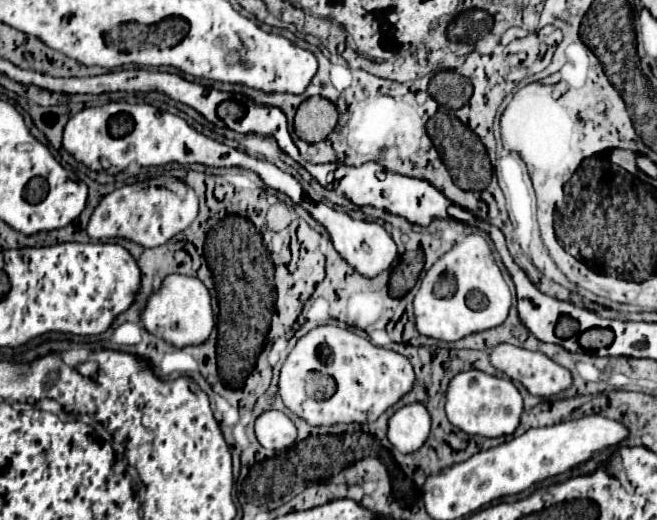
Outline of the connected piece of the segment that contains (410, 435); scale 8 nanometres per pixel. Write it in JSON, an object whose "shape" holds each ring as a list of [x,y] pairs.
{"shape":[[[413,403],[395,411],[389,419],[387,437],[401,453],[415,453],[429,437],[431,417],[421,403]]]}

